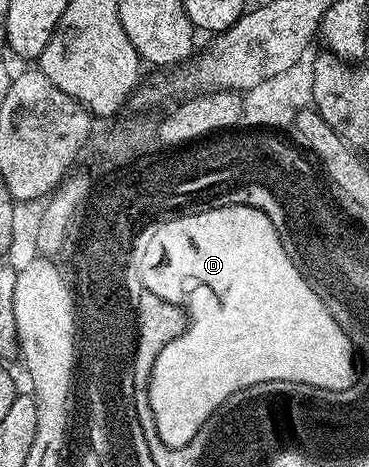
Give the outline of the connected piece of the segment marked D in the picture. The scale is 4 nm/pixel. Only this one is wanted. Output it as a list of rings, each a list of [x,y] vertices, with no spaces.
[[[227,206],[172,216],[168,224],[147,230],[136,251],[141,261],[140,275],[153,287],[154,296],[181,302],[187,315],[183,332],[158,353],[148,381],[150,408],[161,447],[173,451],[194,440],[198,428],[226,396],[250,385],[278,378],[304,378],[304,382],[318,388],[348,386],[352,382],[352,362],[348,362],[348,342],[344,342],[347,329],[332,314],[324,314],[324,306],[316,302],[312,290],[296,278],[291,264],[284,262],[280,242],[276,242],[272,226],[264,222],[261,210]]]

